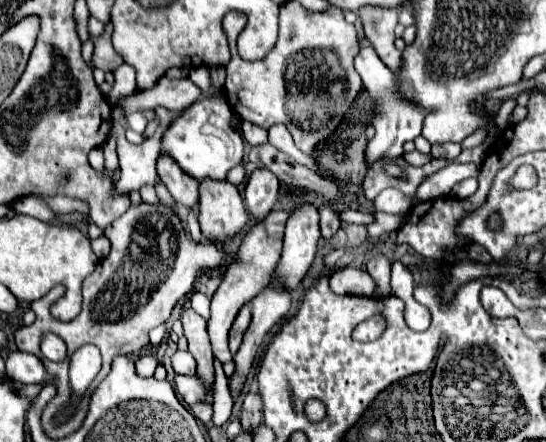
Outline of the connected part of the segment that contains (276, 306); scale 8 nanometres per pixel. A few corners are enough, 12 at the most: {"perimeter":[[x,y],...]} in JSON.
{"perimeter":[[268,285],[252,299],[252,321],[234,355],[230,395],[242,393],[256,351],[290,309],[290,295]]}

